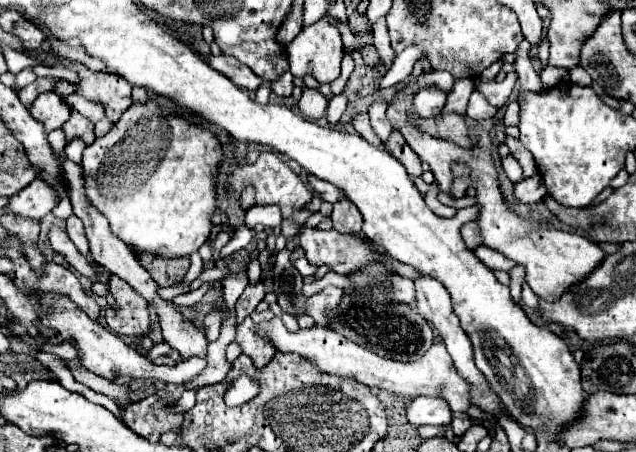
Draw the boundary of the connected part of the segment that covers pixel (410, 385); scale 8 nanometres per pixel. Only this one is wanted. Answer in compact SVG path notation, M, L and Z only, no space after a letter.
M274 317L272 321L260 323L256 327L262 335L272 339L272 343L278 347L278 351L298 353L306 359L312 359L312 363L318 369L322 369L330 375L356 377L360 383L364 383L368 387L386 389L386 391L392 391L398 395L442 397L448 401L450 409L456 413L464 413L470 407L470 385L452 369L452 361L450 361L450 355L448 355L444 343L434 343L426 351L426 355L414 363L400 363L400 361L392 361L392 359L374 355L372 351L366 351L364 347L356 345L354 341L344 339L342 335L338 335L326 327L320 327L320 325L314 325L312 329L300 329L298 333L288 333L284 323L278 317Z

